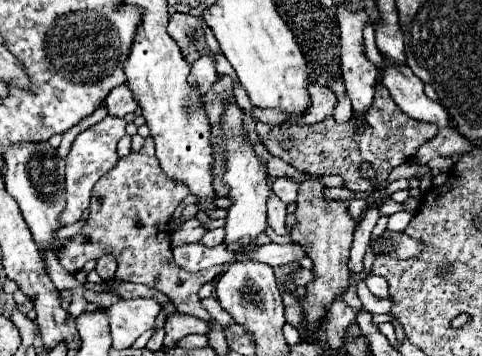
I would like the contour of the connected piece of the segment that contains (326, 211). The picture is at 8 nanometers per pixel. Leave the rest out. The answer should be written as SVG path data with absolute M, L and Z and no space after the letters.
M312 176L306 182L300 184L298 190L298 202L296 202L296 224L290 232L292 240L298 240L302 246L306 246L306 252L310 260L314 262L314 282L310 282L308 294L302 300L306 320L310 326L314 326L322 312L330 306L330 302L344 292L348 286L348 254L352 244L352 234L356 228L356 222L348 214L348 202L346 200L328 200L324 196L326 186L322 184L320 176Z

